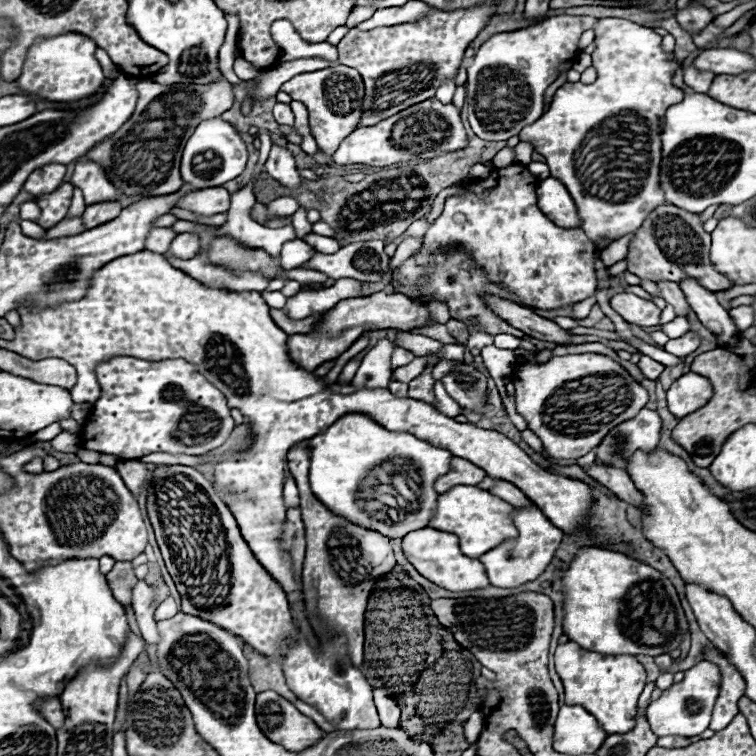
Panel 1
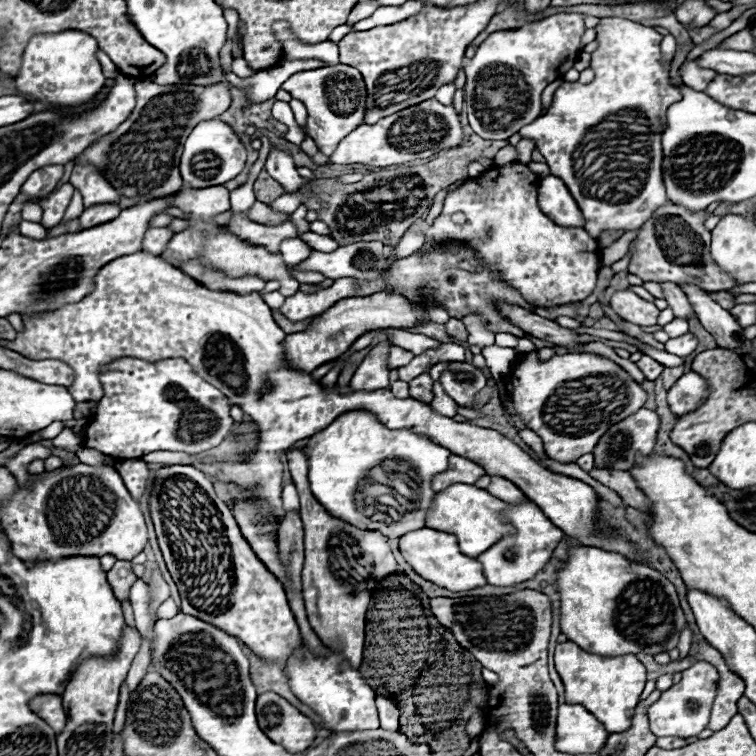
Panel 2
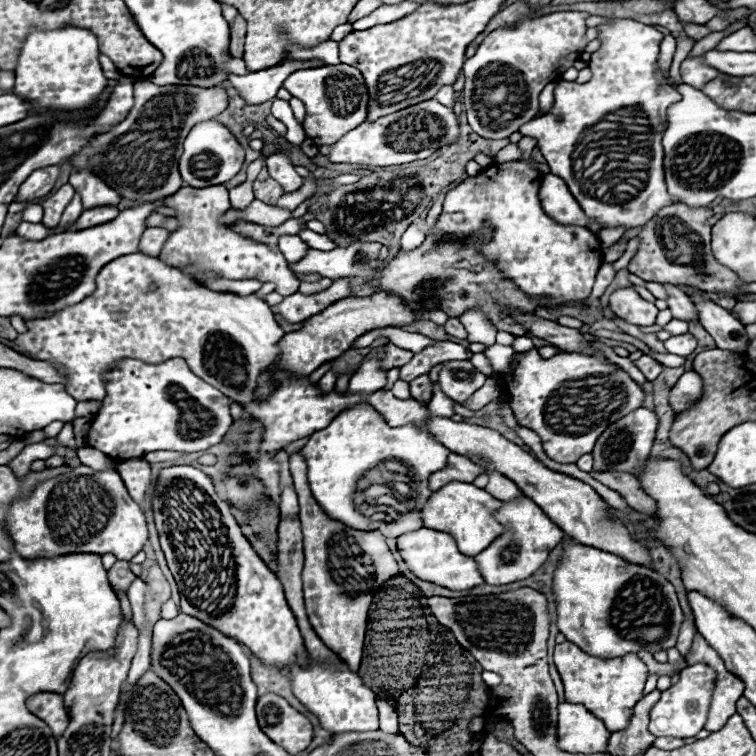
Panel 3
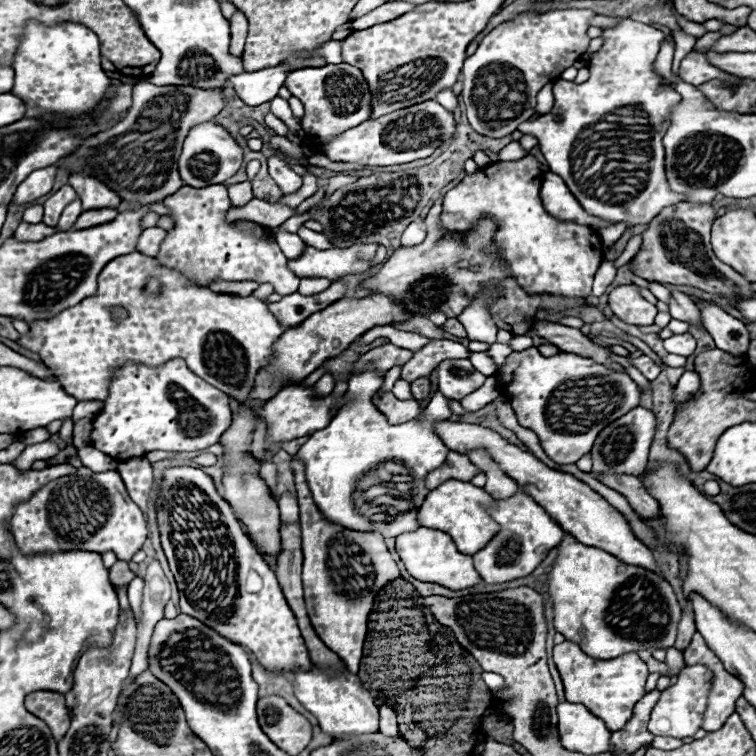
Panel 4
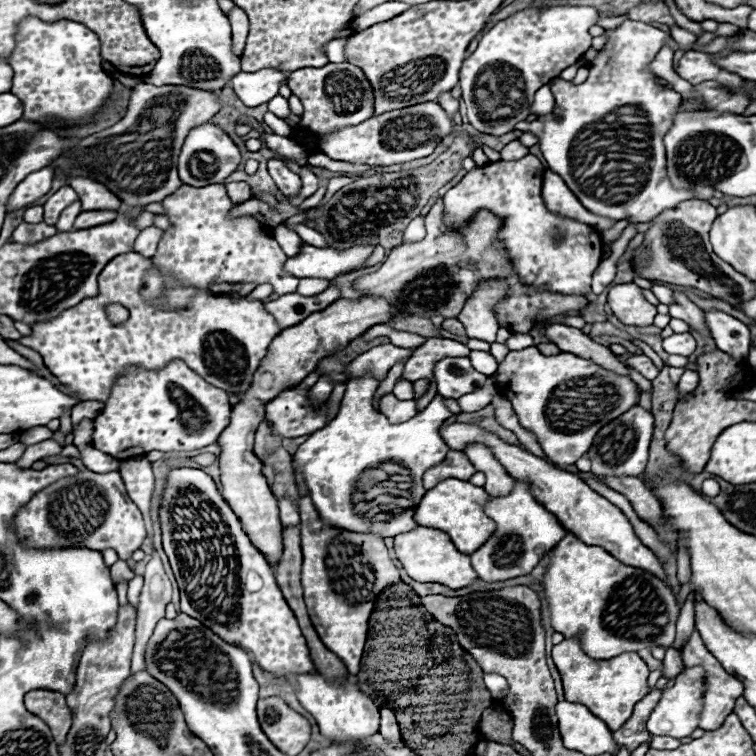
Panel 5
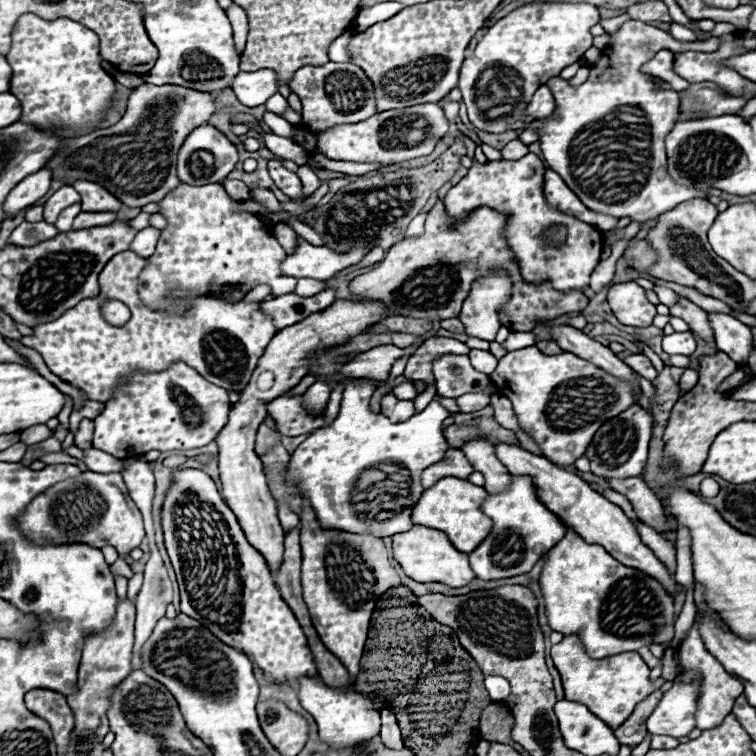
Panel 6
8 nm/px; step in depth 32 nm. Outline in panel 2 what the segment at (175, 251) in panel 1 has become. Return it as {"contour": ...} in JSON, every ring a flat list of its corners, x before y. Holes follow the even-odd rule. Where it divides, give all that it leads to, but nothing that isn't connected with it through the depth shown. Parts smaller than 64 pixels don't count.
{"contour":[[224,186,220,188,184,188,176,192,172,198,172,204,186,212,188,216,184,218,188,228,182,232,176,232,170,242,166,244,164,254,160,254,164,260,170,264,176,264,180,260,202,260,204,268,216,268,218,272,224,272,230,278,242,278,242,276,260,276,262,280,270,282,276,280,280,282,278,292,282,296,292,296,298,292,300,282,290,276,290,270,286,268,282,254,280,252,268,252,264,246,256,244,246,244,238,236,232,236,232,232,224,230,224,226,218,226,214,218,226,210,230,210,230,200,228,200,228,190]]}

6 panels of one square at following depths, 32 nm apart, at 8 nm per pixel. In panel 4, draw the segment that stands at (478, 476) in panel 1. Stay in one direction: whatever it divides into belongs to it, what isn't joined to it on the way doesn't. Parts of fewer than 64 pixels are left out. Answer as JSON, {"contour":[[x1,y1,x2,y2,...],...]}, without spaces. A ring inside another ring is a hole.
{"contour":[[448,452,448,458,446,462,428,472,426,476,426,488,432,490,436,486,442,484,442,480,472,480,472,476,476,476,480,470,468,460,466,454,460,454,460,452]]}

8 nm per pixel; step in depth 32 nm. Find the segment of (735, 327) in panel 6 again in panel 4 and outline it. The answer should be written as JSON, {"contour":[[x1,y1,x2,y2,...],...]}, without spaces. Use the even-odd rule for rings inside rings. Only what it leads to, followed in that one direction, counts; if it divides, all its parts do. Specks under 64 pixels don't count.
{"contour":[[702,306,702,324,716,340,716,346,736,358,746,356,750,336,746,324,718,306]]}

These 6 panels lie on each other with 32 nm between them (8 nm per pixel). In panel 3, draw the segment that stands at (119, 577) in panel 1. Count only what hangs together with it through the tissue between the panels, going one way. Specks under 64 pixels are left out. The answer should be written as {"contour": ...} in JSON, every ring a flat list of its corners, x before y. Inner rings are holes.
{"contour":[[118,560,110,570,108,570,108,580,116,592,126,592,128,586,132,584,136,576,130,572,130,564,124,560]]}

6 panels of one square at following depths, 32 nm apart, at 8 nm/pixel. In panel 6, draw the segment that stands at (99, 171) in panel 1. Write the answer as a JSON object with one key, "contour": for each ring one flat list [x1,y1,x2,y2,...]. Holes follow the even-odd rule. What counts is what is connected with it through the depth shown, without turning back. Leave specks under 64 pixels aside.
{"contour":[[76,180,72,184,82,196,82,210,92,212,118,212,122,202,116,200,108,190,100,188,100,184,92,184,86,180]]}

